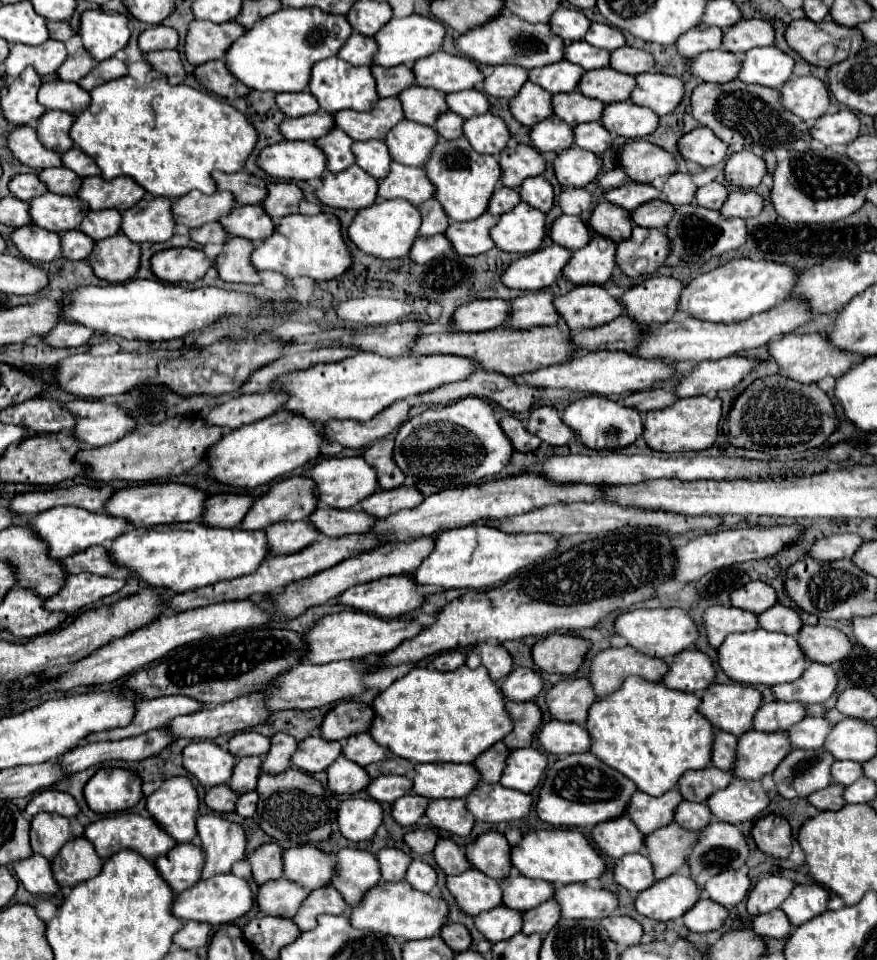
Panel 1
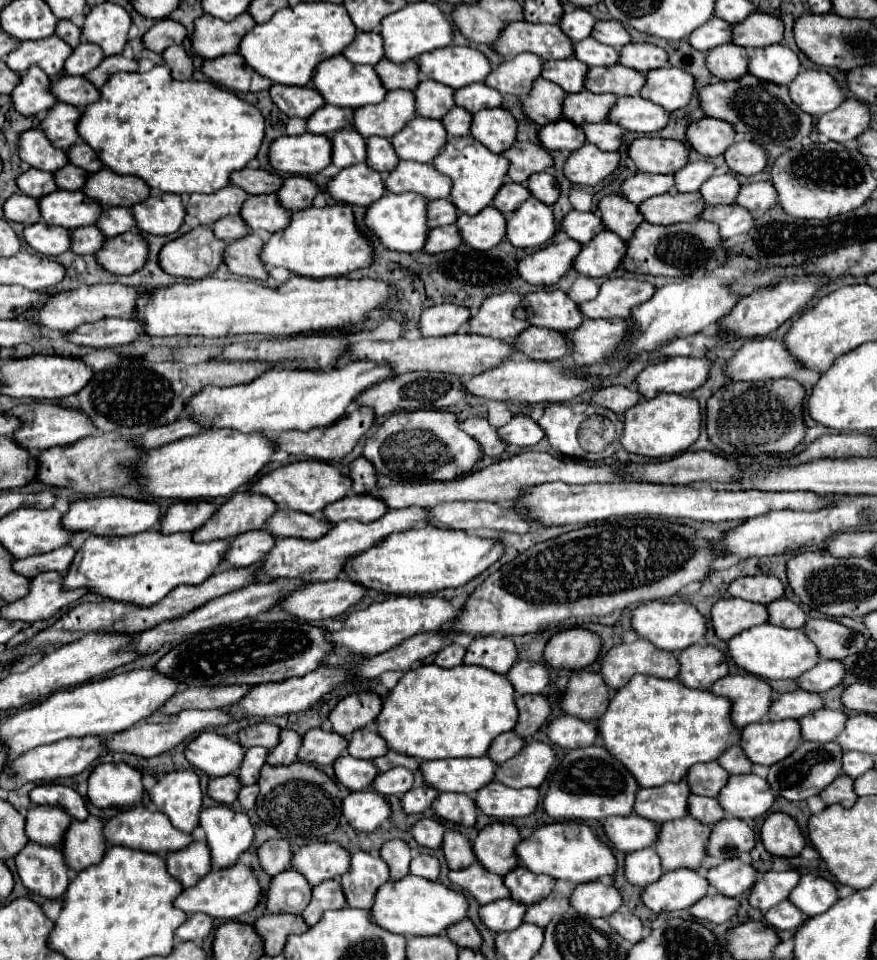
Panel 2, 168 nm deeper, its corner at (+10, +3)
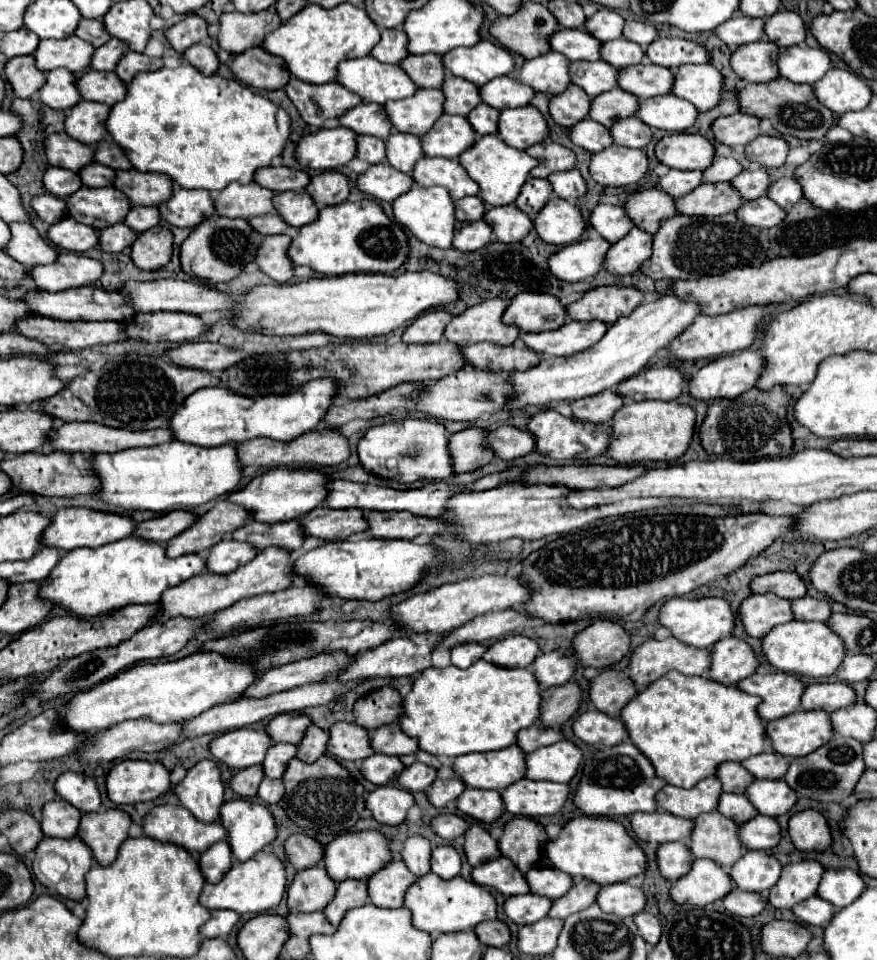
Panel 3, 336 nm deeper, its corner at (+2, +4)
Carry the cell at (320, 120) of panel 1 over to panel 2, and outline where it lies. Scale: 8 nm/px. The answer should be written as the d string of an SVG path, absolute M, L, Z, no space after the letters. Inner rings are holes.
M324 105L316 113L312 113L310 119L306 119L306 125L308 125L306 129L308 133L314 133L314 135L328 135L338 129L350 127L352 111L354 109L338 109L332 105Z

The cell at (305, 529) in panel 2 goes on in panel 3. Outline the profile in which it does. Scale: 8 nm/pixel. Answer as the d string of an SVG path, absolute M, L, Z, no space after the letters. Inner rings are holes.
M250 520L242 528L234 530L230 538L238 542L248 542L258 552L270 546L294 552L304 542L302 536L298 536L298 528L294 528L294 520L282 524L254 524L254 520Z

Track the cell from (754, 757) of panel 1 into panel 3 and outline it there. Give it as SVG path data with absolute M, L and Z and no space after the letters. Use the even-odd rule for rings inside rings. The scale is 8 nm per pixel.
M798 710L766 724L774 752L782 756L806 756L834 736L830 714L824 710Z

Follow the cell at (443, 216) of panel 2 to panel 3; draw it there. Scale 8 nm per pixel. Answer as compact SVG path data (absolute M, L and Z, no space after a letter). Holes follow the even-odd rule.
M468 196L462 200L456 200L456 218L460 222L482 220L484 212L486 212L486 204L478 196Z

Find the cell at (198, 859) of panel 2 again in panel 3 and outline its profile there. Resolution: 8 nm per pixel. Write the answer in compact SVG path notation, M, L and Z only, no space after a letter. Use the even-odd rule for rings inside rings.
M226 840L210 846L206 852L200 854L198 858L200 868L204 872L204 878L210 884L218 884L224 874L232 868L232 852L230 852L230 844Z

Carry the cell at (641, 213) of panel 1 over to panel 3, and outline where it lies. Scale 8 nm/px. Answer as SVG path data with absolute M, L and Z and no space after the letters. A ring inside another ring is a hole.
M730 182L718 184L700 184L690 196L676 200L678 212L688 216L720 216L736 212L742 206L744 198Z

